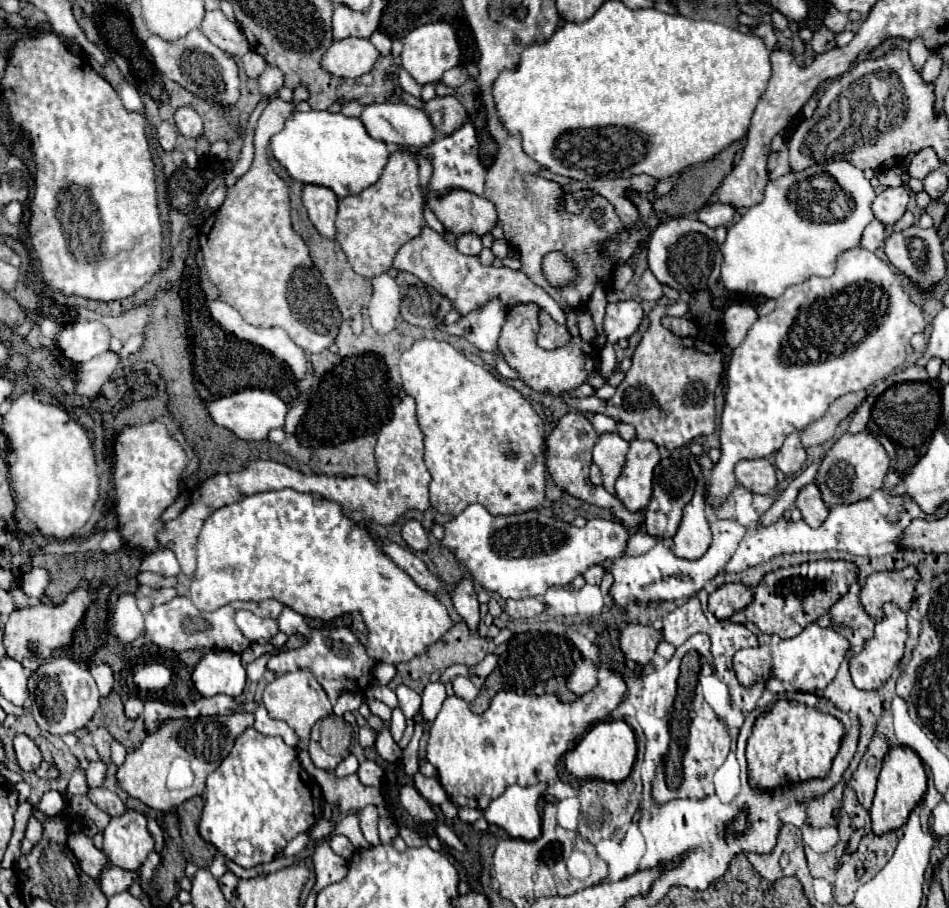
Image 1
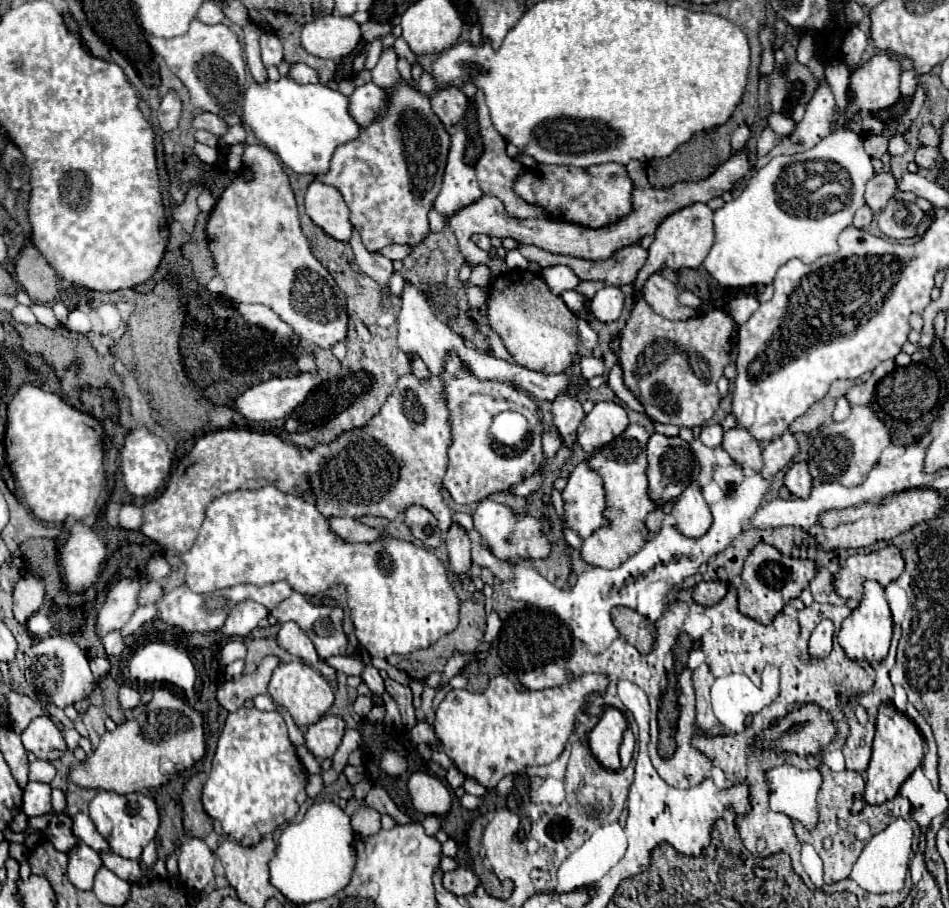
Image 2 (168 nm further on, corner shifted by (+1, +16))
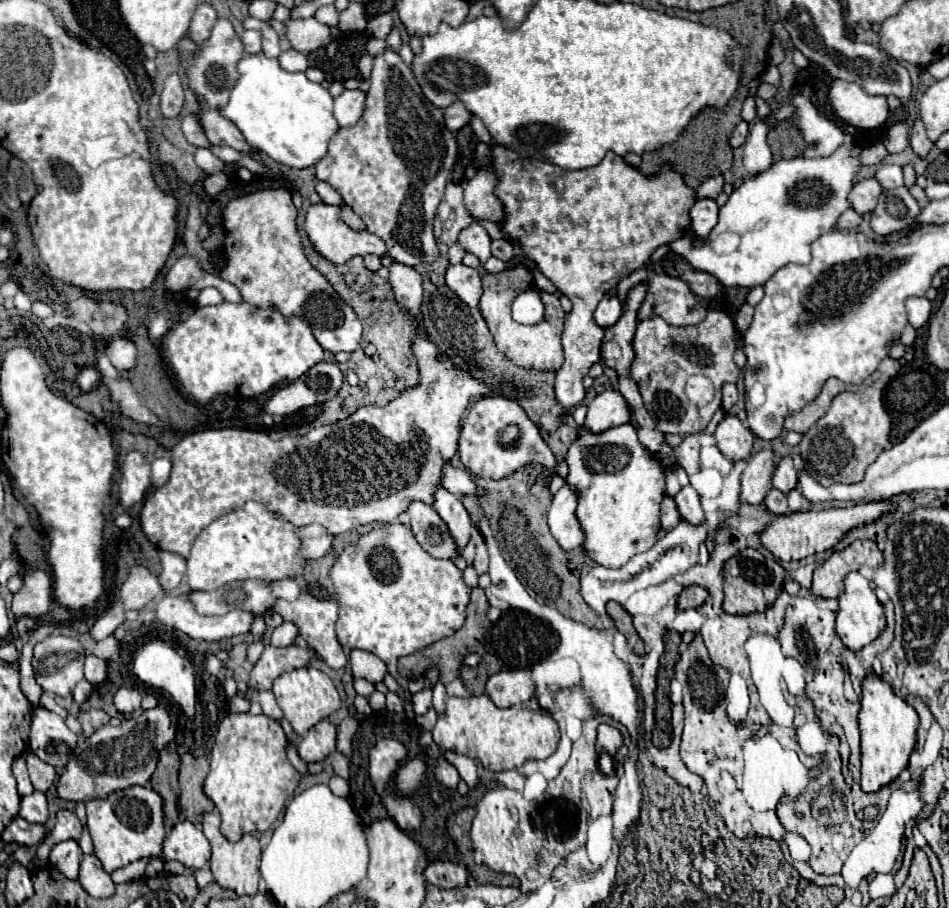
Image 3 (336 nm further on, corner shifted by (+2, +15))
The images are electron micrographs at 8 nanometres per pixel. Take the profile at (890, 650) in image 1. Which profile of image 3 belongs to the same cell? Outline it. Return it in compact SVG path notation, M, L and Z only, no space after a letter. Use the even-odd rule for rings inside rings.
M859 571L849 573L845 577L845 591L839 597L839 611L837 611L837 635L839 635L839 639L843 641L843 645L847 649L859 651L865 645L869 645L871 641L875 641L885 631L885 627L887 627L885 611L883 611L883 605L879 603L877 595L871 587L871 581L865 575L861 575Z

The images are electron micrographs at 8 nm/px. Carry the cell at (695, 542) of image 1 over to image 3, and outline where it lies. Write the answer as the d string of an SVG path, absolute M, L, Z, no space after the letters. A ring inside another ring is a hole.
M691 485L683 487L683 489L677 493L675 503L677 503L677 511L679 511L679 515L681 515L683 521L687 521L687 523L691 523L691 525L701 525L701 523L705 523L705 513L703 513L703 509L701 509L699 495L697 495L697 491L695 491Z

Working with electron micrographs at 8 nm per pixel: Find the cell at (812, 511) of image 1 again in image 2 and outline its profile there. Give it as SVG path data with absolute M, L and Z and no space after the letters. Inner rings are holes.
M796 462L786 470L784 476L784 486L790 490L792 496L796 498L806 498L812 490L812 476L808 472L806 462Z

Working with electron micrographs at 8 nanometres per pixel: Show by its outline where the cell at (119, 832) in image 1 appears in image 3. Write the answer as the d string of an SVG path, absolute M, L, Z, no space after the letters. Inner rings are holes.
M147 787L115 791L107 799L91 799L87 805L87 829L95 845L95 857L107 873L125 867L137 859L149 859L163 853L165 825L161 797Z

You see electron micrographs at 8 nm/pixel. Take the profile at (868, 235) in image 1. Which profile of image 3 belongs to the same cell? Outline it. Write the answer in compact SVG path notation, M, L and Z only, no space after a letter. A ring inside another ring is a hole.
M847 209L837 221L837 229L855 229L861 225L861 221L863 221L863 217L855 209Z

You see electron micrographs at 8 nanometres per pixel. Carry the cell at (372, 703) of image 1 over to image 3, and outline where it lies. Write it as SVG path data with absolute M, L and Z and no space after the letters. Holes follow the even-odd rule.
M353 649L349 655L349 663L355 679L367 679L371 683L379 683L387 673L387 667L383 665L383 661L363 649Z

